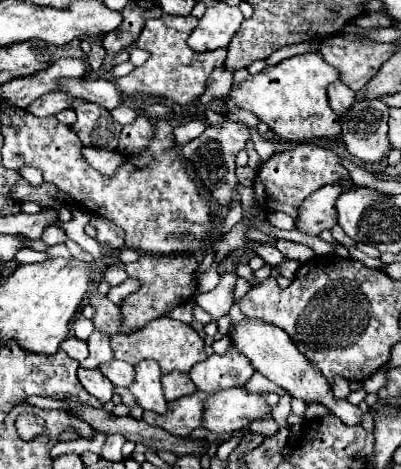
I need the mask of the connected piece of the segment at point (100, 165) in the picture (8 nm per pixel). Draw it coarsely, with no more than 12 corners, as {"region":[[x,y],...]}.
{"region":[[83,148],[85,160],[105,176],[121,164],[117,152]]}

